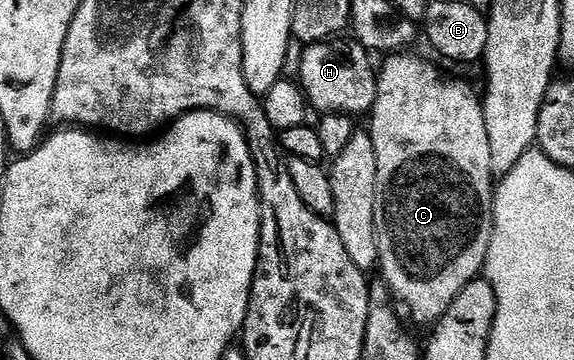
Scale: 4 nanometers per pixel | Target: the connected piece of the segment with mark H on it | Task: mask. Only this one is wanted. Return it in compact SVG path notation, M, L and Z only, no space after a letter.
M349 40L345 46L327 42L313 42L303 47L304 55L300 58L300 75L298 81L304 89L311 109L317 115L356 114L367 115L376 99L377 67L372 67L373 55L363 50L359 42Z

